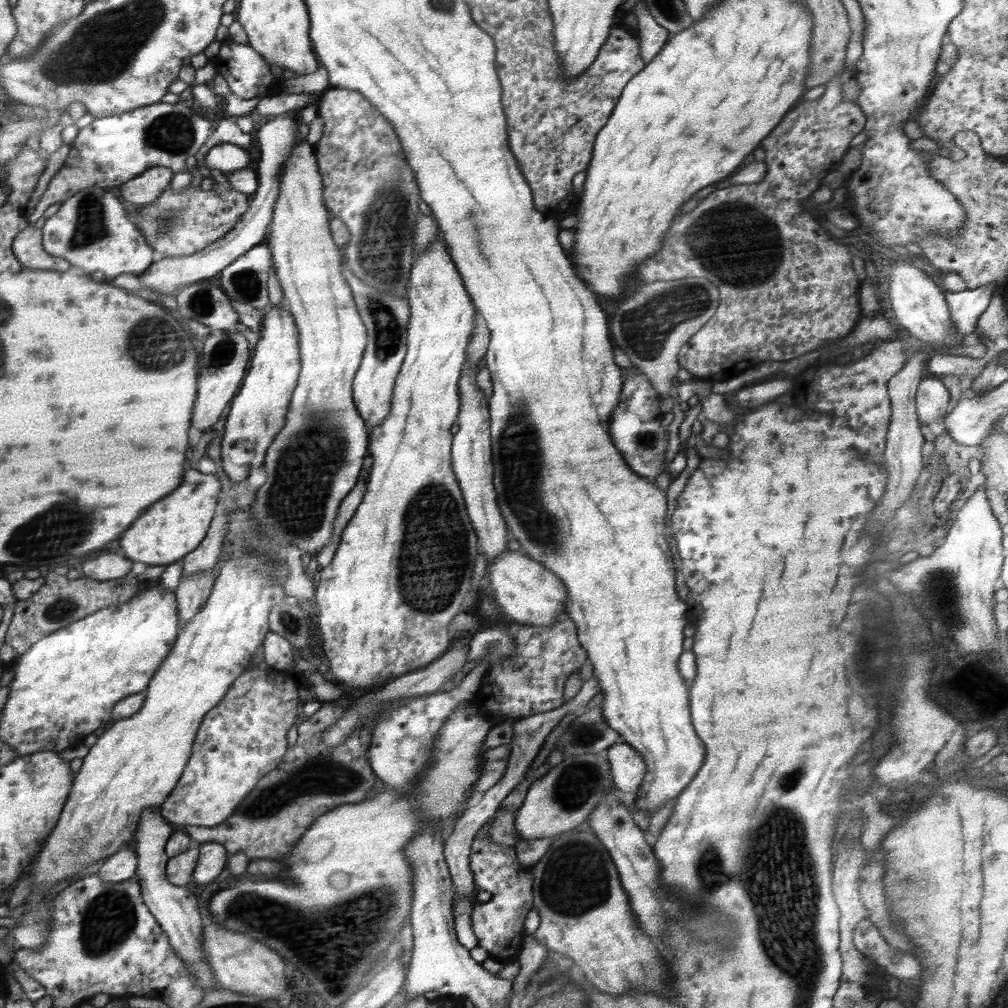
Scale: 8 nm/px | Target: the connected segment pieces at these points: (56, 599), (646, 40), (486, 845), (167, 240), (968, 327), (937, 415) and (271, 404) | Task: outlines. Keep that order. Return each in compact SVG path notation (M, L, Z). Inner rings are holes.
M134 562L134 568L128 576L120 580L106 581L98 581L86 576L73 580L54 571L48 573L45 583L30 598L18 601L14 605L13 617L4 642L19 654L26 653L36 641L54 633L55 630L63 629L109 606L118 606L130 601L143 585L138 580L138 574L142 574L144 568L146 566L142 562Z
M638 1L633 10L638 18L638 36L640 36L640 56L648 64L672 36L654 20L645 1Z
M493 818L489 820L478 831L470 849L470 868L474 873L474 880L479 890L491 892L492 897L485 903L476 903L471 914L472 930L478 938L478 944L488 951L490 957L499 959L503 962L512 963L519 957L519 952L523 947L524 938L524 918L530 912L532 906L532 867L524 867L517 861L514 852L506 854L506 845L500 845L492 840L490 828L494 824Z
M188 185L184 190L176 191L168 186L167 190L150 205L134 205L128 203L128 220L140 228L140 233L147 236L148 244L155 250L156 261L170 257L191 257L192 254L199 253L208 245L216 243L220 238L226 237L239 225L244 213L250 208L248 195L240 191L231 189L230 191L208 190L204 191L199 187Z
M990 283L962 292L944 291L950 318L959 336L966 336L977 329L980 315L991 302L996 287Z
M925 377L921 379L916 393L917 417L923 424L929 425L931 422L945 417L950 411L951 397L948 389L941 381L941 377Z
M284 301L276 306L269 305L265 310L260 342L257 342L244 380L231 400L224 417L225 433L221 440L221 461L223 471L233 482L246 480L252 468L260 468L264 464L268 447L285 425L290 399L296 388L298 370L300 370L298 330L296 330L294 317ZM238 442L248 444L254 454L252 460L246 462L246 466L250 468L230 468L230 466L238 466L238 456L230 458L228 455L234 446L240 448Z

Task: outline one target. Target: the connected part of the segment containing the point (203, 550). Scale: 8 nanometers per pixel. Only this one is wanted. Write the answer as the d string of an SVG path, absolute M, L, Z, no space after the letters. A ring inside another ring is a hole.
M226 511L217 514L211 522L202 544L182 558L184 566L181 579L195 572L212 568L218 562L220 552L222 552L222 540L224 540L230 522L227 515Z

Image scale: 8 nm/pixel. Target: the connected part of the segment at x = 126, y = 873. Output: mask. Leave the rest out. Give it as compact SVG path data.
M122 848L106 859L96 875L104 882L128 881L138 873L138 860L134 850Z

